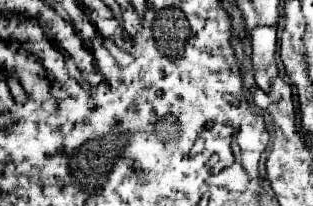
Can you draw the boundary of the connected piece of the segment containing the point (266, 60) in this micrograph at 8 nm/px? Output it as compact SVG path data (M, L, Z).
M257 26L251 34L253 40L253 76L257 86L263 92L271 90L271 82L279 76L277 70L277 28L275 26Z

